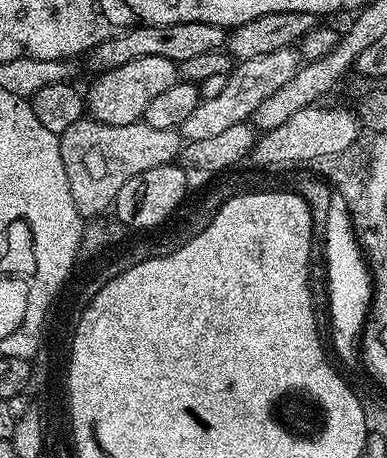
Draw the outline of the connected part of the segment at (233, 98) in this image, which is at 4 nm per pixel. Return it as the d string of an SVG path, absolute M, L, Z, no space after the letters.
M291 47L266 53L262 57L250 57L250 61L237 62L232 74L228 76L228 84L226 89L222 89L221 95L201 99L198 109L194 109L194 113L190 113L186 121L182 121L182 125L178 128L181 136L189 143L203 141L206 137L215 137L225 129L230 129L230 125L249 122L254 109L258 109L258 105L262 105L262 101L266 101L270 93L282 89L282 85L286 85L290 77L294 77L300 66L302 66L301 56Z

